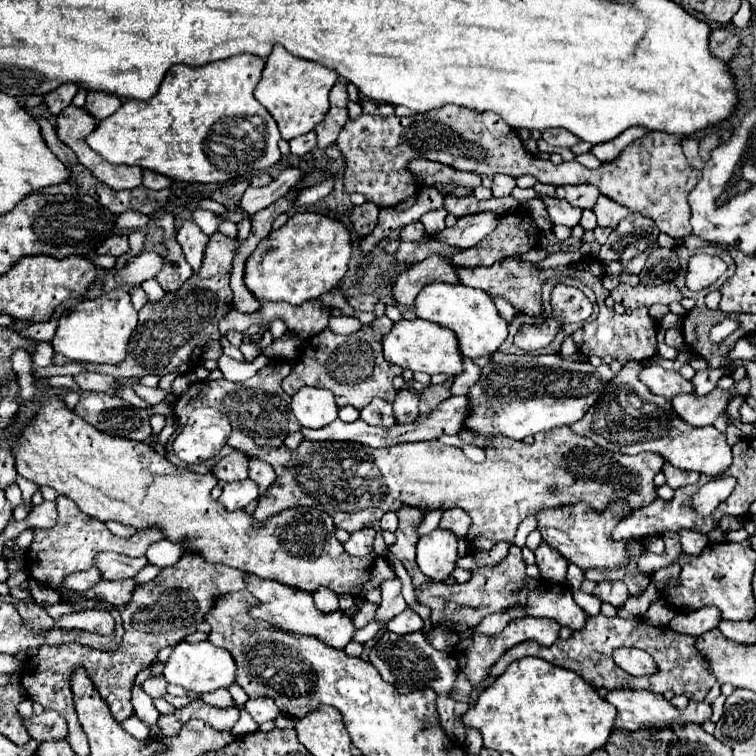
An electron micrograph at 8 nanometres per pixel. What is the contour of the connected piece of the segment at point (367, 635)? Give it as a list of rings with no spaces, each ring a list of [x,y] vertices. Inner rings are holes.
[[[373,620],[371,624],[367,624],[365,628],[361,628],[361,630],[357,632],[357,636],[355,636],[355,640],[363,644],[363,642],[367,642],[367,640],[371,640],[371,638],[373,638],[373,636],[375,636],[375,634],[377,634],[377,632],[381,630],[381,628],[383,628],[383,624],[377,624],[377,622]]]

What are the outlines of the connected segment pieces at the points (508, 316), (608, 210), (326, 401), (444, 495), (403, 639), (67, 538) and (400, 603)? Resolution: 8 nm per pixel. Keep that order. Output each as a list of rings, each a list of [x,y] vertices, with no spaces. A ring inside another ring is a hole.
[[[497,296],[497,298],[495,298],[495,306],[497,306],[499,314],[505,314],[505,320],[509,320],[509,322],[511,322],[511,320],[513,320],[513,316],[517,314],[517,312],[515,312],[515,308],[513,308],[513,306],[503,298],[503,296]]]
[[[599,196],[597,204],[593,206],[593,212],[597,216],[597,224],[599,226],[609,226],[609,228],[617,228],[617,224],[629,214],[629,210],[613,200],[609,200],[607,196]]]
[[[301,388],[291,402],[293,414],[301,426],[323,428],[337,420],[337,404],[325,388]]]
[[[561,426],[557,430],[547,430],[545,434],[535,434],[533,446],[527,446],[519,440],[509,438],[497,438],[493,446],[485,450],[487,460],[483,464],[471,464],[467,456],[455,448],[441,444],[439,440],[429,442],[411,442],[401,446],[389,446],[389,448],[369,448],[353,442],[309,442],[301,440],[301,444],[291,450],[285,444],[277,448],[269,446],[257,446],[253,438],[247,434],[233,430],[227,444],[249,458],[259,458],[263,462],[269,462],[277,474],[275,482],[269,486],[269,490],[259,498],[259,506],[253,514],[255,524],[265,524],[267,518],[295,506],[307,506],[325,510],[337,528],[343,528],[347,532],[369,528],[373,522],[379,522],[385,512],[399,512],[403,506],[419,508],[425,514],[437,508],[449,510],[449,508],[463,508],[471,518],[473,526],[469,532],[469,542],[477,550],[491,550],[497,542],[509,542],[513,544],[517,526],[523,518],[533,516],[541,510],[575,504],[575,502],[587,502],[597,512],[605,510],[611,498],[623,498],[633,510],[639,510],[647,504],[651,504],[657,498],[657,490],[653,484],[655,474],[663,468],[665,460],[659,454],[653,452],[641,452],[637,456],[627,456],[621,452],[609,452],[595,442],[591,442],[585,436],[573,434],[567,426]],[[549,488],[557,488],[557,494],[549,494]]]
[[[385,632],[377,640],[377,644],[373,646],[369,658],[371,658],[371,664],[379,670],[381,678],[385,682],[393,684],[399,694],[407,694],[407,692],[419,690],[419,688],[433,688],[437,692],[437,710],[439,710],[439,718],[443,718],[441,726],[443,726],[445,734],[449,734],[453,738],[453,742],[465,744],[467,732],[457,718],[463,716],[469,710],[469,704],[449,698],[449,692],[451,692],[451,688],[455,684],[455,678],[459,674],[457,658],[455,658],[453,652],[435,650],[429,642],[425,642],[423,632],[413,632],[413,634],[405,634],[405,636]]]
[[[57,496],[55,504],[57,504],[57,510],[59,510],[57,524],[49,530],[35,530],[33,544],[29,546],[27,556],[25,556],[29,574],[37,582],[41,582],[49,588],[59,588],[61,582],[77,570],[89,570],[93,566],[93,558],[95,558],[97,552],[111,550],[111,552],[125,554],[125,556],[143,556],[145,550],[153,542],[163,538],[161,530],[157,530],[157,528],[137,530],[133,534],[133,538],[117,538],[115,534],[109,532],[109,528],[103,522],[99,522],[97,518],[89,518],[85,512],[81,512],[71,498]]]
[[[397,576],[389,578],[389,582],[383,582],[381,594],[383,594],[383,600],[381,600],[381,606],[377,610],[375,620],[389,622],[393,616],[401,614],[407,608],[403,594],[401,594],[401,580]]]

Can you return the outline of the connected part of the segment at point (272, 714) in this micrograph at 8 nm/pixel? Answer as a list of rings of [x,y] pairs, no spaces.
[[[255,698],[245,704],[245,710],[253,716],[257,724],[263,724],[267,720],[275,720],[279,714],[279,708],[273,698]]]

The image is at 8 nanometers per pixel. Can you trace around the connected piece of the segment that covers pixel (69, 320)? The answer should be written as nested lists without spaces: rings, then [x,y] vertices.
[[[111,290],[95,300],[83,300],[69,310],[69,316],[59,318],[57,332],[51,340],[55,354],[61,354],[73,362],[91,364],[119,364],[127,356],[127,344],[137,326],[137,312],[131,298],[123,290]]]

